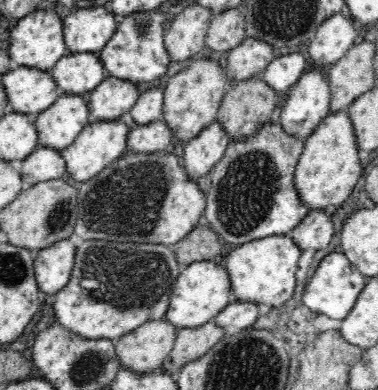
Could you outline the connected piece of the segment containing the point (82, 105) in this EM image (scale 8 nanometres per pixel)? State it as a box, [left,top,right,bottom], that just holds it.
[34,93,91,151]

